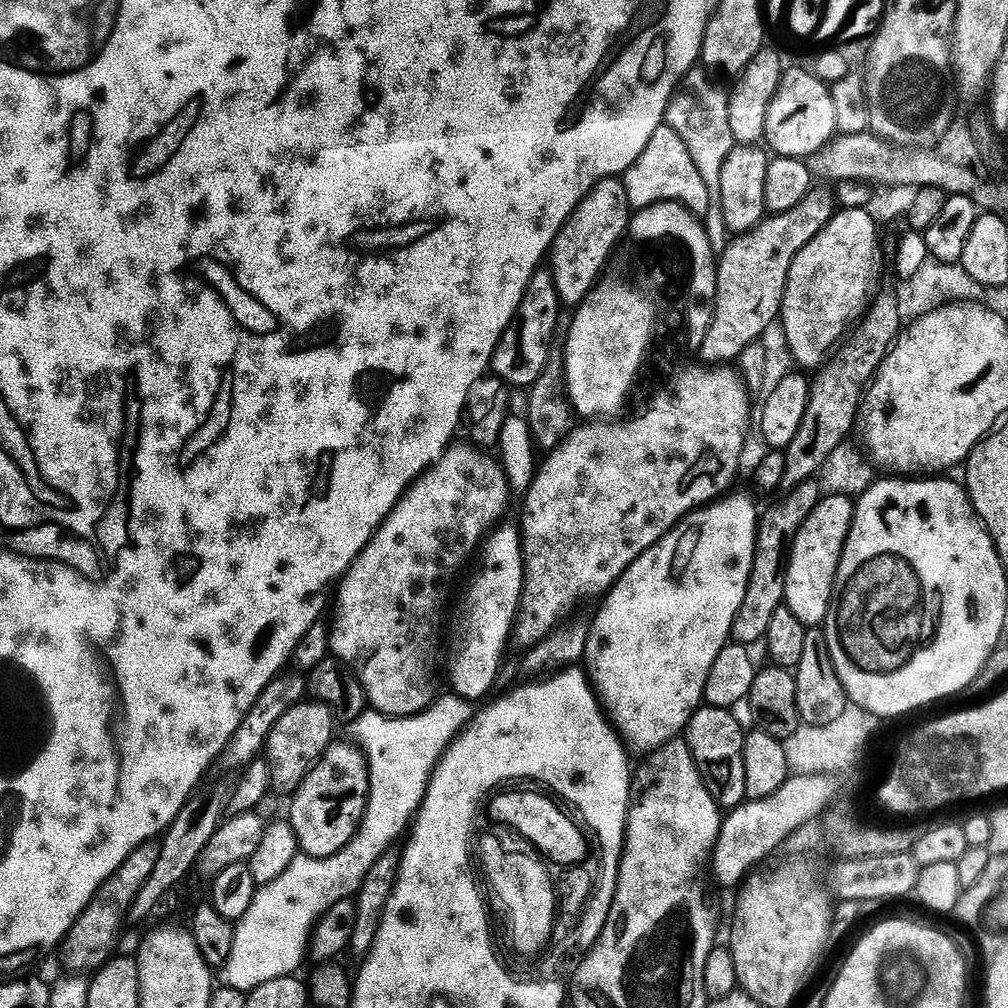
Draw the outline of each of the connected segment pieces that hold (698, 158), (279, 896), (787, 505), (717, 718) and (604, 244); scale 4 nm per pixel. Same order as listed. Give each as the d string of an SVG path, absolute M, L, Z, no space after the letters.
M695 68L689 71L681 90L668 104L665 125L674 129L686 142L695 166L698 167L698 172L710 192L710 206L704 217L704 225L711 249L716 256L722 256L730 243L730 233L725 224L725 215L722 214L722 168L729 154L737 147L737 143L730 127L729 95L718 90L711 82L713 83L705 69Z
M453 692L446 694L442 697L439 695L430 707L419 712L418 715L386 717L376 709L370 708L364 711L358 719L349 723L349 739L367 757L368 776L371 778L368 809L364 815L364 821L361 822L360 829L354 834L354 838L342 850L338 850L338 854L325 860L299 854L290 866L286 867L281 877L276 878L270 884L257 887L254 902L250 902L250 910L246 910L246 914L235 925L234 950L230 956L230 962L222 970L223 983L234 986L234 990L249 993L258 986L262 986L262 982L271 982L273 978L293 975L297 971L296 967L306 960L308 942L317 920L326 914L326 910L330 910L330 906L343 900L352 900L360 891L362 882L370 874L374 864L401 843L406 829L415 819L421 804L418 801L420 766L416 768L416 764L438 765L445 750L455 740L457 733L472 720L476 713L471 701L464 700Z
M813 478L798 486L789 493L784 502L765 511L760 518L760 533L756 537L756 562L752 571L750 586L746 592L746 599L742 602L742 610L734 620L731 639L735 643L753 646L767 637L770 622L774 614L785 607L784 595L786 594L786 574L788 573L788 555L792 551L792 543L796 535L802 530L802 522L810 518L810 512L822 498L821 481Z
M702 706L690 718L686 729L688 748L692 751L700 777L708 785L714 802L721 810L739 808L746 800L746 765L744 740L746 728L740 725L735 711Z
M620 178L603 180L576 208L575 214L552 244L550 253L552 281L558 290L561 305L579 306L591 294L592 289L605 275L604 267L608 260L610 264L614 253L629 235L633 215L632 203L626 194L624 181Z

